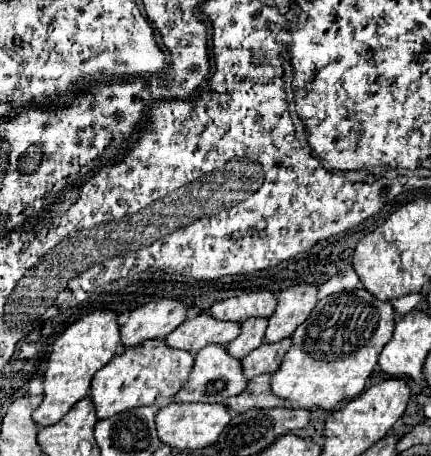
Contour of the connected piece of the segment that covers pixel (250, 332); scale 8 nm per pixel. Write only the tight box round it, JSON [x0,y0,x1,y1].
[227,318,267,358]

